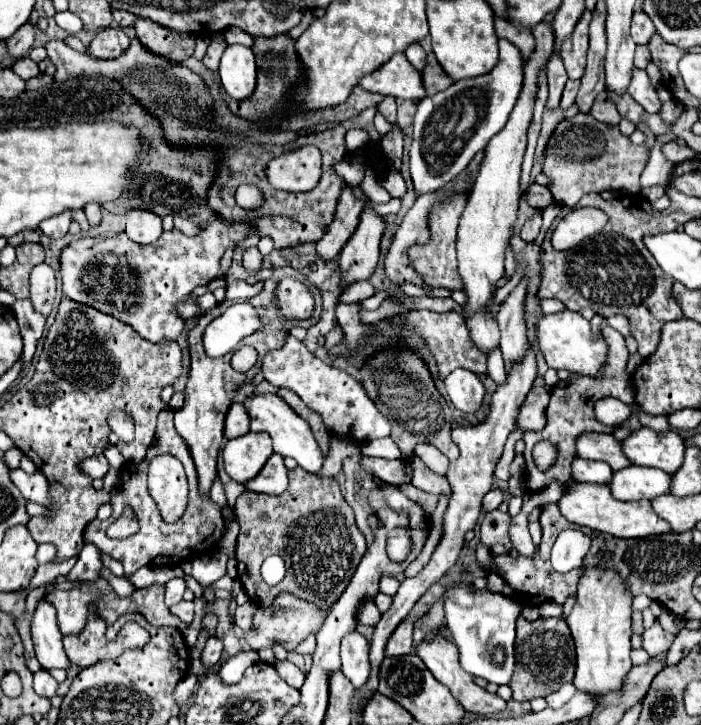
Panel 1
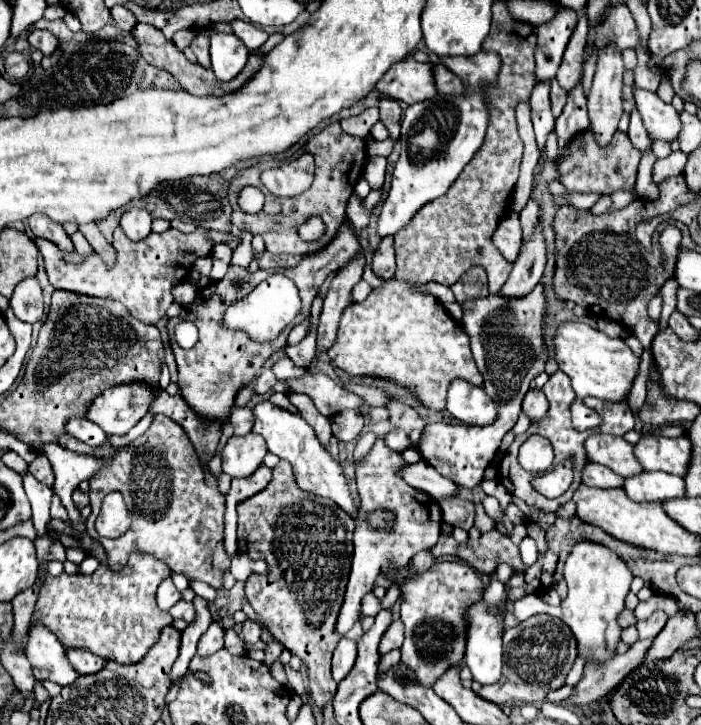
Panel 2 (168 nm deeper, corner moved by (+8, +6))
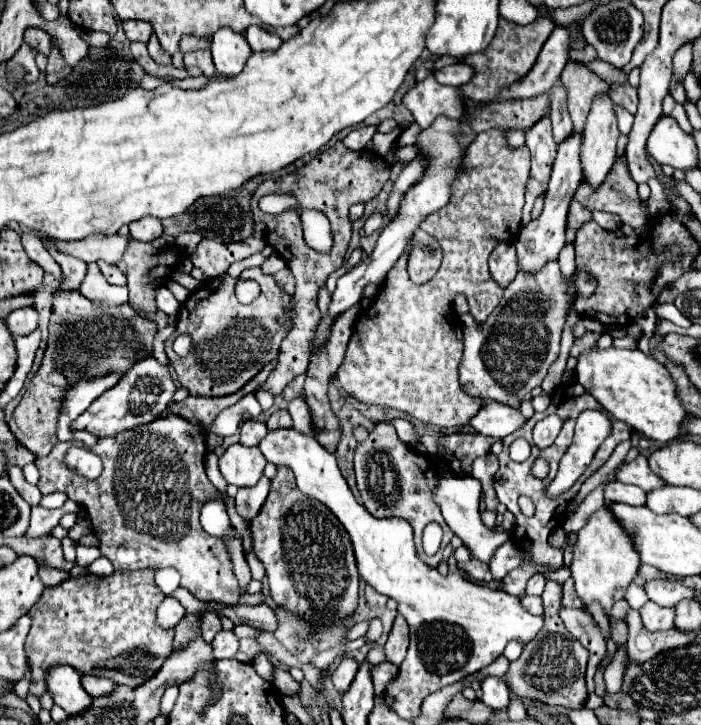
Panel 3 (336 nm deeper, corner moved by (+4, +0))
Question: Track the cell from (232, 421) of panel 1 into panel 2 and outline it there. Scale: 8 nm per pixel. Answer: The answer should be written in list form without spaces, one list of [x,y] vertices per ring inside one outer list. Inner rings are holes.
[[[233,408],[231,412],[231,424],[233,424],[233,430],[237,436],[243,436],[243,434],[249,434],[253,424],[255,424],[255,416],[249,408]]]

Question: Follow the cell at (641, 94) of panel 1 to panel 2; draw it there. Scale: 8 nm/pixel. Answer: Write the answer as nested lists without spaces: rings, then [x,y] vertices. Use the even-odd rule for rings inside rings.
[[[633,88],[637,110],[643,118],[643,126],[649,134],[649,138],[663,140],[663,142],[675,142],[681,132],[681,120],[677,110],[671,104],[665,104],[657,94]]]

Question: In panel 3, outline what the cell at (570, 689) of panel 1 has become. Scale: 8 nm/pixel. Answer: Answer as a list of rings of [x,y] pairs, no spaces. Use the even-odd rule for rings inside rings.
[[[561,608],[561,620],[565,628],[589,650],[589,664],[587,664],[587,690],[593,692],[593,674],[601,660],[605,658],[605,638],[601,636],[599,628],[591,620],[591,616],[583,610]]]

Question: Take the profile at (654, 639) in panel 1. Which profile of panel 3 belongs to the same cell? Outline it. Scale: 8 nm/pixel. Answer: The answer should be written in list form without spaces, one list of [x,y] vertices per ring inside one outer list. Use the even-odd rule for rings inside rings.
[[[647,602],[647,604],[641,608],[641,618],[643,618],[643,626],[645,626],[649,632],[659,632],[659,630],[673,628],[675,610],[673,610],[673,608],[657,606],[655,602]]]

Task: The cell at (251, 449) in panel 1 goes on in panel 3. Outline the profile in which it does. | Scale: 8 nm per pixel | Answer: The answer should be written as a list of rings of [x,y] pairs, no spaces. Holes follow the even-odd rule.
[[[233,444],[219,458],[219,470],[229,484],[235,486],[255,486],[263,476],[267,460],[257,446],[247,448],[243,444]]]

